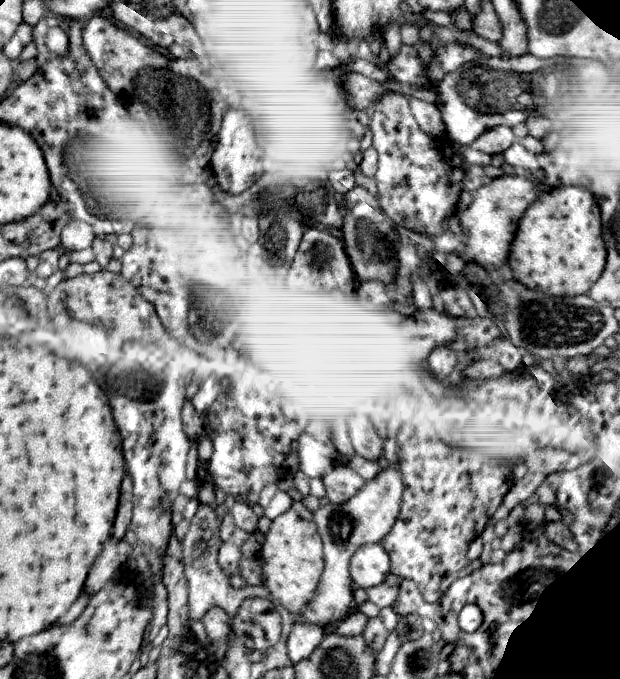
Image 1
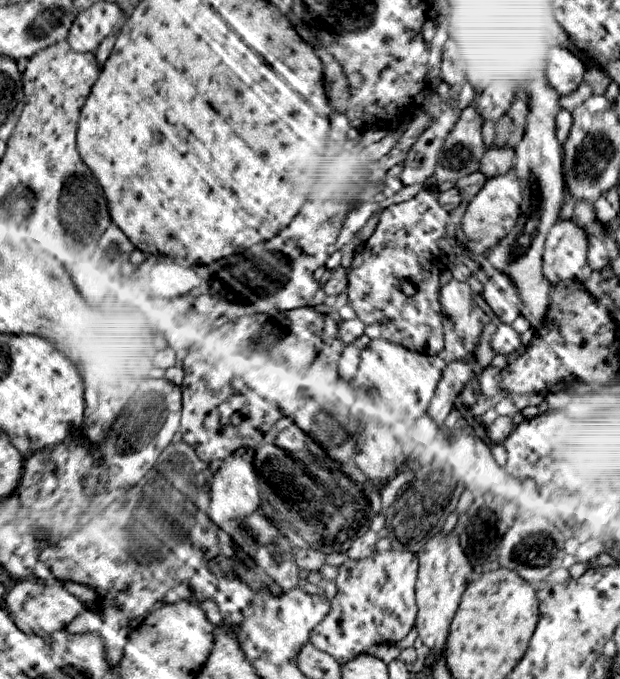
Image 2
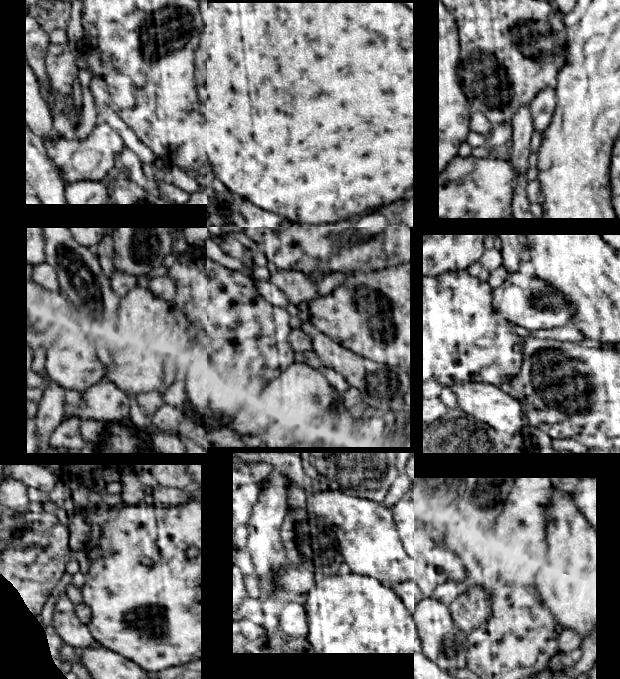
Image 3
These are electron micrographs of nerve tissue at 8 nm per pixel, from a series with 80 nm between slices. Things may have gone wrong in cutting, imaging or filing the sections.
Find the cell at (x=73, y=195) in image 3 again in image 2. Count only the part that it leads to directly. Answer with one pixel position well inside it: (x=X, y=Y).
(x=497, y=98)

